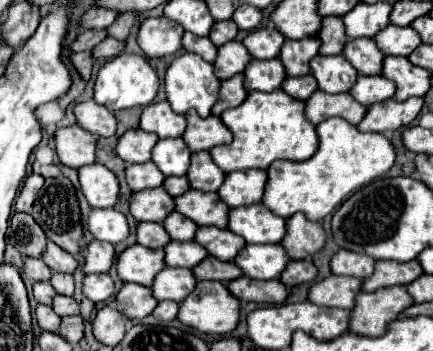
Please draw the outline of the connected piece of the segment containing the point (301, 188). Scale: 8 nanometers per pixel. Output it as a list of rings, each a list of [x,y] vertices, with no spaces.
[[[327,118],[321,124],[315,126],[317,136],[319,136],[319,146],[317,152],[303,162],[291,162],[291,160],[275,160],[271,168],[267,168],[267,184],[265,184],[265,196],[261,202],[277,216],[289,218],[295,212],[303,212],[309,220],[321,222],[327,214],[331,214],[335,208],[339,208],[353,192],[359,188],[371,184],[373,180],[385,176],[389,168],[395,162],[395,150],[391,142],[383,134],[375,132],[359,132],[353,124],[345,122],[343,118]]]

